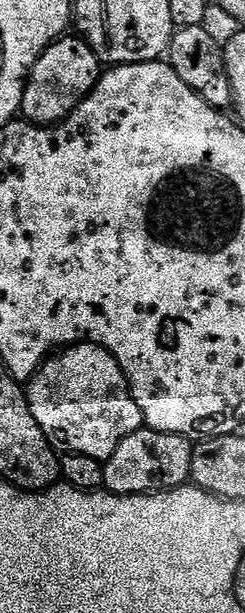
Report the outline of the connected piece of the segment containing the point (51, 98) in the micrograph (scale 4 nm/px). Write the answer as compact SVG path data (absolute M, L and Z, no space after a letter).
M66 34L61 39L54 40L29 71L29 79L25 81L23 90L20 115L30 124L52 126L66 120L101 78L102 57L94 52L87 41L72 35Z

